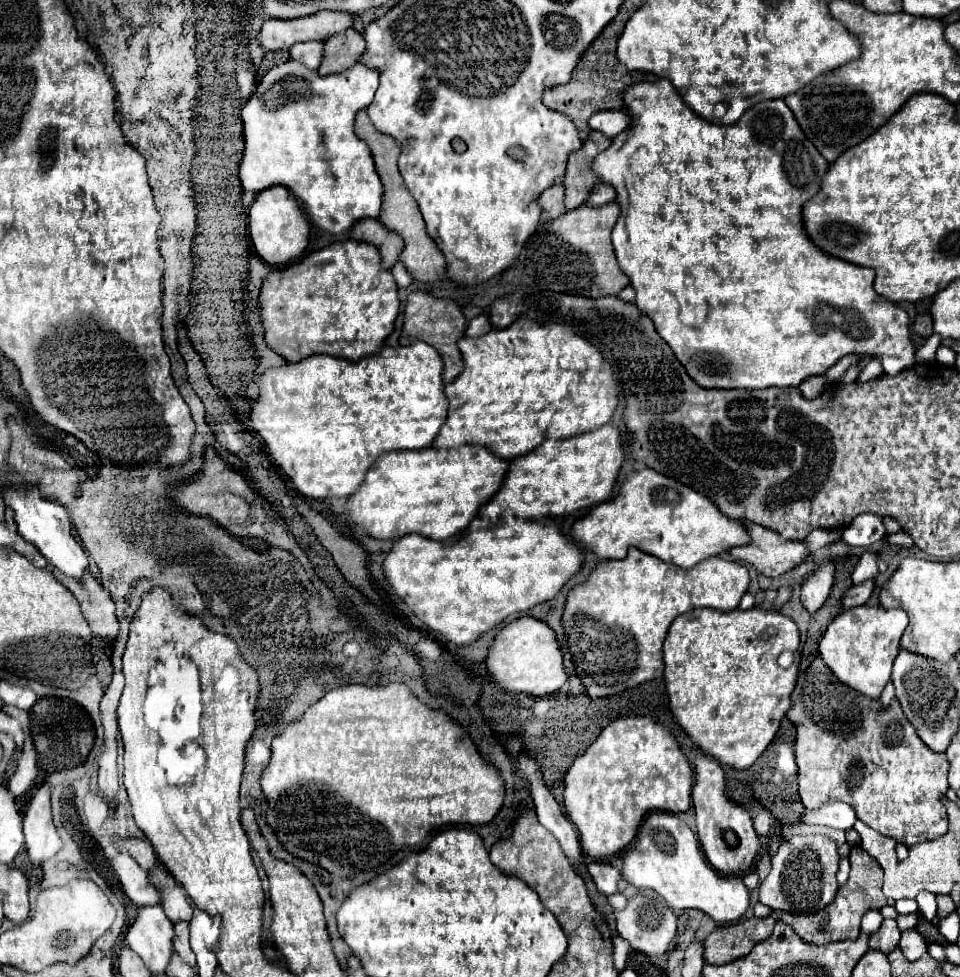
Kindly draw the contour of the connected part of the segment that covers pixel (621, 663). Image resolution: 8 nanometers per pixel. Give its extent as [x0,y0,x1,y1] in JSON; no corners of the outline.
[561,547,749,699]

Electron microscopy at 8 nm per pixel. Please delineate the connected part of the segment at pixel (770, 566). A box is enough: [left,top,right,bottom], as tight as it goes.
[727,519,807,577]

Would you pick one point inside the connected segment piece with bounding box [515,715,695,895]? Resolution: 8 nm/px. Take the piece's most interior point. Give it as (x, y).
(635, 766)

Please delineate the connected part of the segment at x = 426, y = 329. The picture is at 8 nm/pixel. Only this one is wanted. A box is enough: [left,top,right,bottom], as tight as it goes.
[399,291,465,383]

